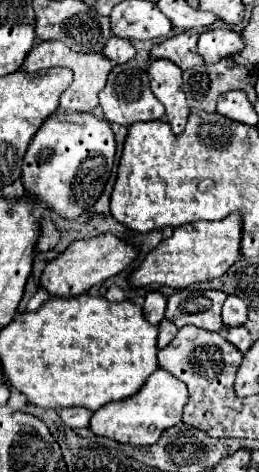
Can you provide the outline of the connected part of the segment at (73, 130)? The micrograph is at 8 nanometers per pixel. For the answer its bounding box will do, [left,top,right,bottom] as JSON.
[21,108,115,220]

